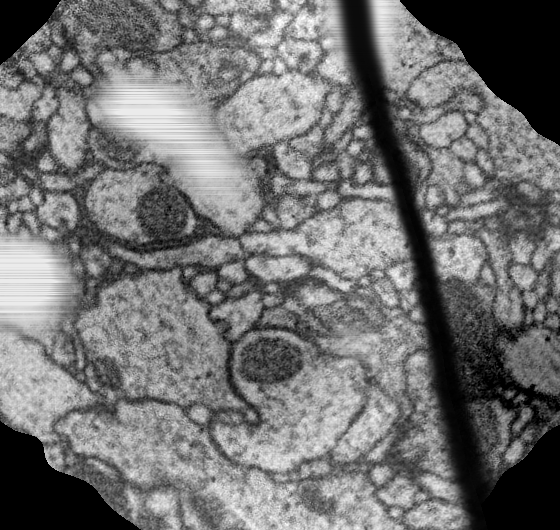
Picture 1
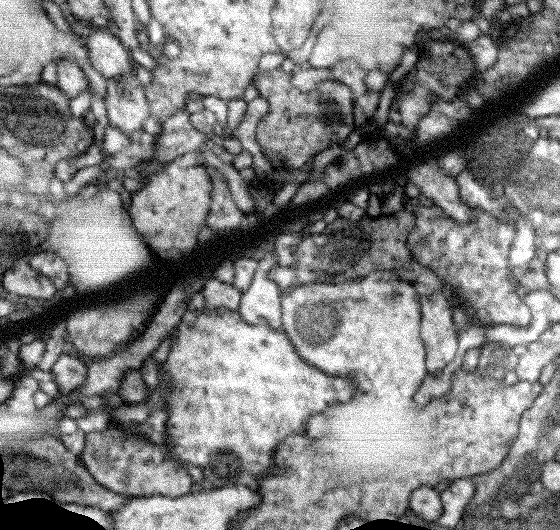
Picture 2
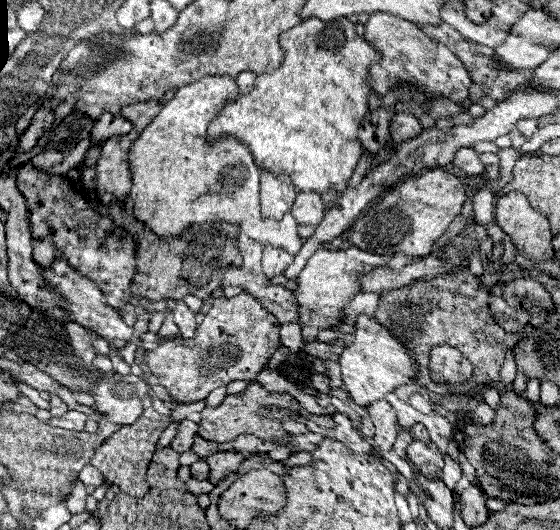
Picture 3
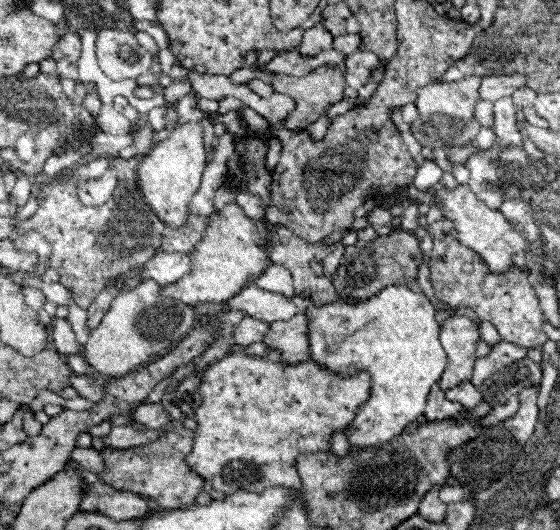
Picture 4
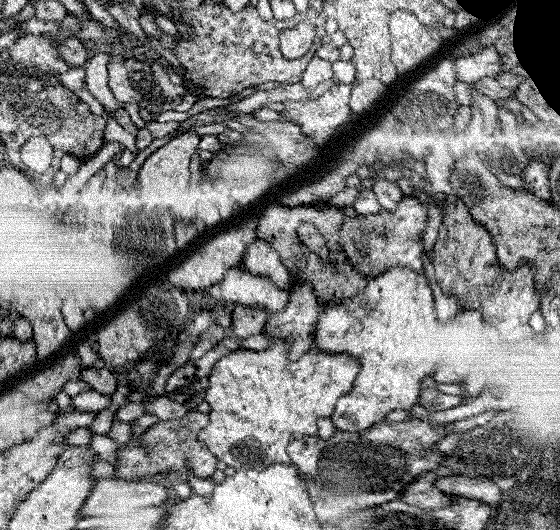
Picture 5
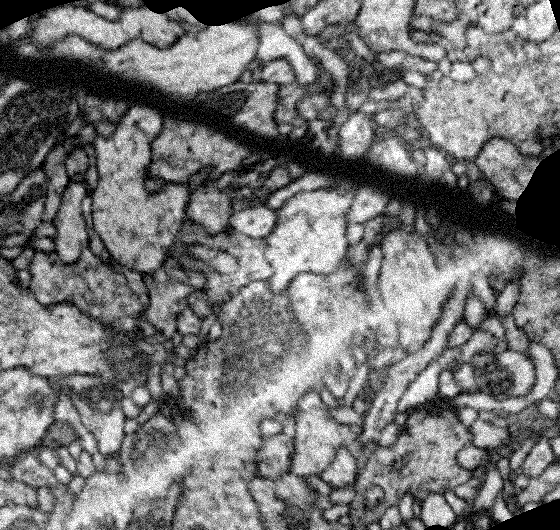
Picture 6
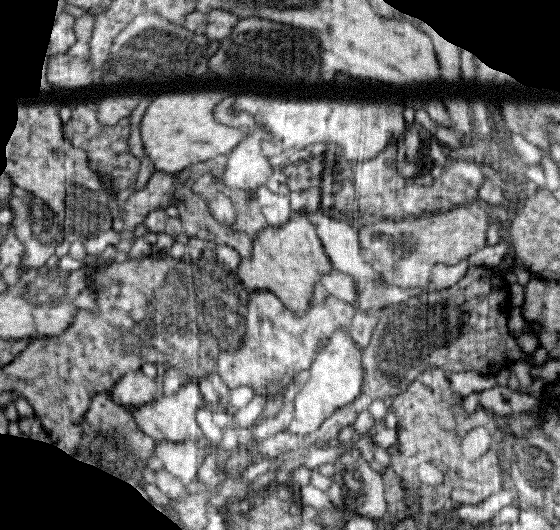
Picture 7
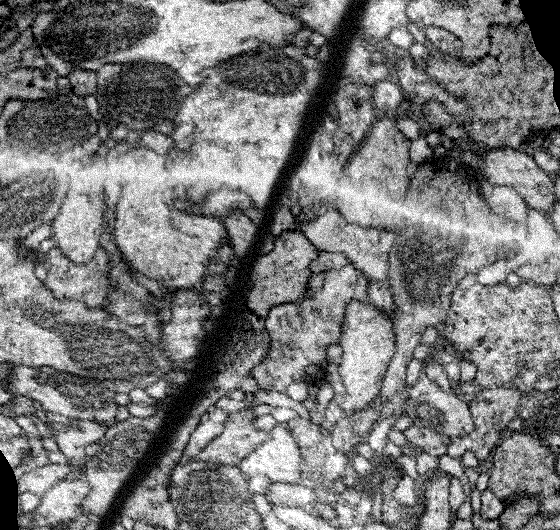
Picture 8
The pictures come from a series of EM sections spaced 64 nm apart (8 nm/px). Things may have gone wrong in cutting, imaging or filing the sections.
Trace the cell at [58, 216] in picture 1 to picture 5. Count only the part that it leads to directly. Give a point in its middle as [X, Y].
[104, 381]

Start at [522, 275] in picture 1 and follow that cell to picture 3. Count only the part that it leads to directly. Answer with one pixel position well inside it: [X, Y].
[75, 420]

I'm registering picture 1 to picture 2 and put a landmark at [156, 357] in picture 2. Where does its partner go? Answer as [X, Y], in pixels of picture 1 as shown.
[130, 272]

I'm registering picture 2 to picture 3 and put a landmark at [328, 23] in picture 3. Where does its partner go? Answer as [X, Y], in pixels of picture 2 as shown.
[234, 479]

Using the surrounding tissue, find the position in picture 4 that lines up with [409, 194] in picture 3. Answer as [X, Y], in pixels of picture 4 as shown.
[138, 355]

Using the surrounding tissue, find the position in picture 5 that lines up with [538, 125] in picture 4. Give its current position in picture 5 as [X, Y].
[513, 107]

